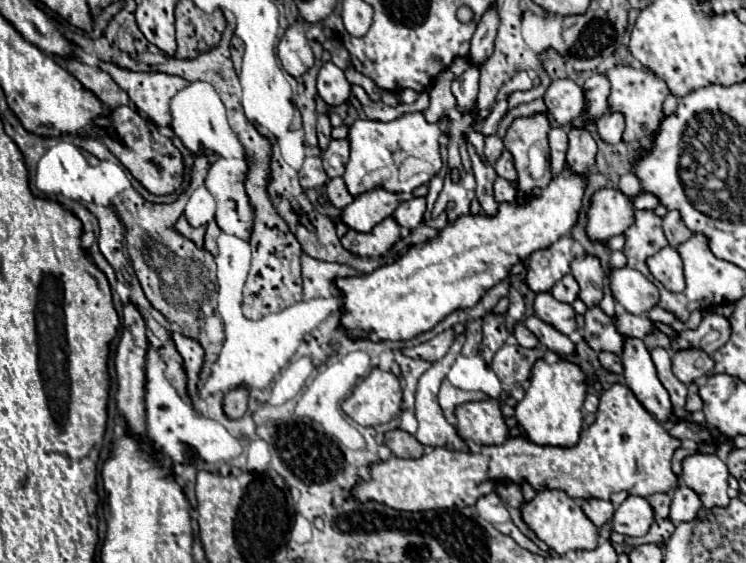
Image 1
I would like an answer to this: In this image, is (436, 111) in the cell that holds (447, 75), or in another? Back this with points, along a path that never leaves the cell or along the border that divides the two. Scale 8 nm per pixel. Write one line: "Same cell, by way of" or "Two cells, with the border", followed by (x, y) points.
Same cell, by way of (436, 93)

